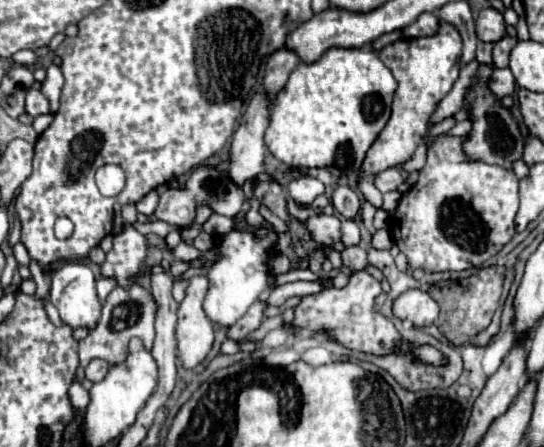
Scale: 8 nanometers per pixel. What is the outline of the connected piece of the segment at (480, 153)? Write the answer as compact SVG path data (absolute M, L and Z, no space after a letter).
M480 64L476 70L478 82L464 96L464 108L470 112L468 118L472 122L472 130L468 132L462 148L468 156L468 160L496 164L506 170L512 170L512 164L522 158L524 136L520 132L518 122L514 120L514 114L506 106L502 106L500 98L496 98L492 94L492 90L488 88L488 78L492 76L492 70L494 70L492 64Z

